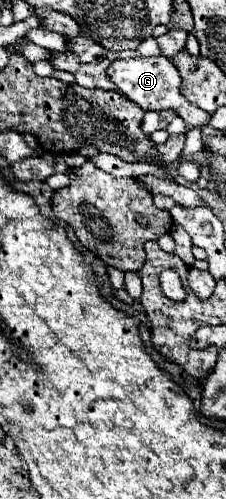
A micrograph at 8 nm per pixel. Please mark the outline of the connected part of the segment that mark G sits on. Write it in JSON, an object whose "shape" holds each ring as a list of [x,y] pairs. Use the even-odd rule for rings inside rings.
{"shape":[[[156,55],[156,57],[132,57],[132,59],[116,59],[110,65],[110,77],[112,81],[118,85],[118,89],[132,99],[134,103],[138,103],[144,111],[164,111],[164,109],[172,109],[176,111],[176,115],[180,115],[188,129],[196,127],[196,125],[206,125],[210,121],[210,115],[206,111],[202,111],[200,107],[194,107],[192,103],[186,103],[186,97],[180,95],[180,75],[178,69],[174,67],[172,59],[166,59],[164,55]]]}

